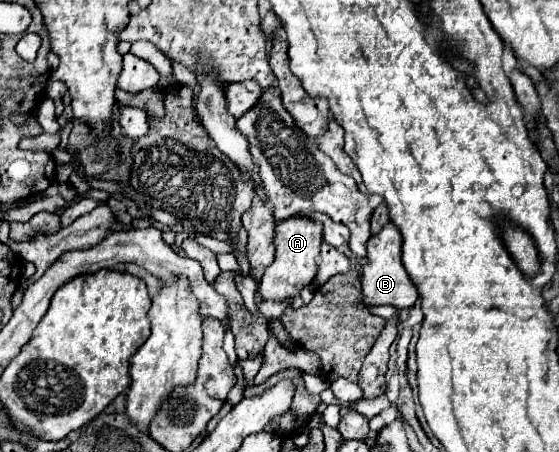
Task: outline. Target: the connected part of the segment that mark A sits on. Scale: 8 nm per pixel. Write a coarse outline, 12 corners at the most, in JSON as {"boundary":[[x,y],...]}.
{"boundary":[[294,215],[276,225],[276,259],[258,293],[286,301],[310,285],[322,223]]}

